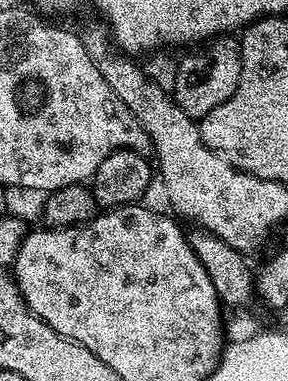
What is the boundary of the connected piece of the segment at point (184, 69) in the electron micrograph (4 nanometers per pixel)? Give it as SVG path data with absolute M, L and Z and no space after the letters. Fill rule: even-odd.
M224 34L215 37L202 50L188 52L191 52L188 56L178 57L175 66L173 99L191 120L198 122L209 114L209 110L217 110L221 102L229 102L229 98L233 98L233 90L237 90L237 82L241 82L241 50L234 35Z

